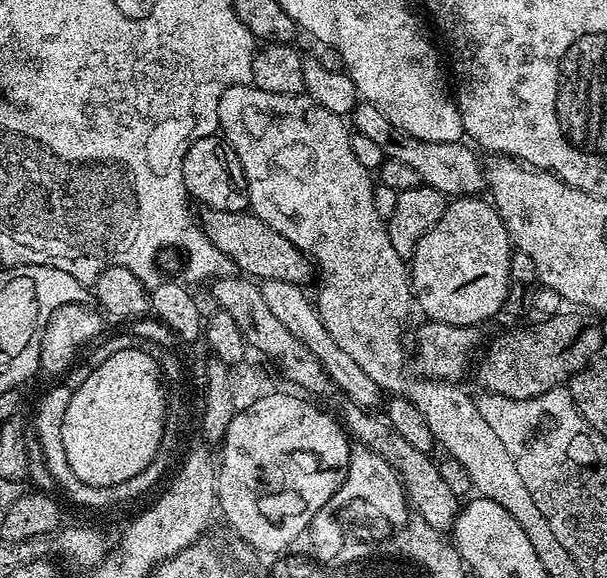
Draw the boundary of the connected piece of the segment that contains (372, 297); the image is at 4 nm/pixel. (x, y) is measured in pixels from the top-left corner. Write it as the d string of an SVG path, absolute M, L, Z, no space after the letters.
M253 83L233 84L218 99L218 126L226 143L234 148L236 158L244 170L250 191L249 211L263 219L276 234L284 234L292 246L309 256L322 271L318 280L316 309L319 318L347 356L376 382L381 391L412 402L424 414L435 441L442 446L447 457L462 460L503 460L508 458L504 442L496 438L492 426L484 422L475 397L469 396L457 383L419 378L406 373L408 344L402 341L406 332L406 319L412 308L412 285L407 261L392 246L388 236L387 221L378 213L374 201L375 181L371 169L360 166L352 154L351 129L341 116L324 110L305 94L289 96L260 90Z

